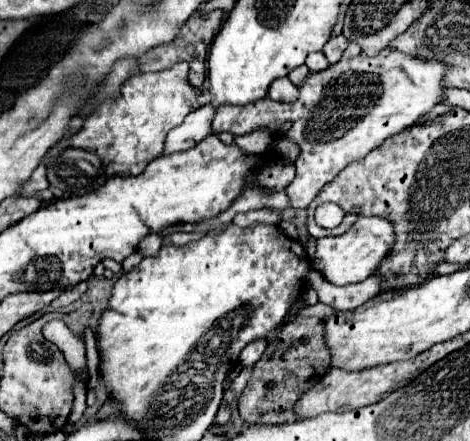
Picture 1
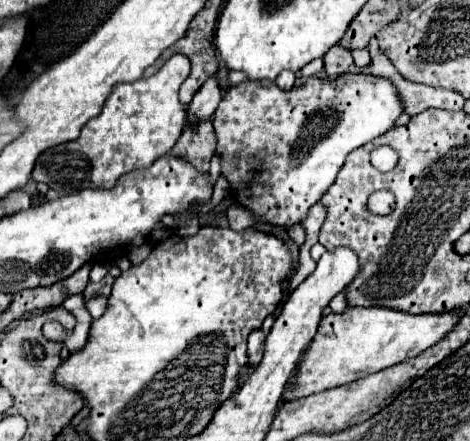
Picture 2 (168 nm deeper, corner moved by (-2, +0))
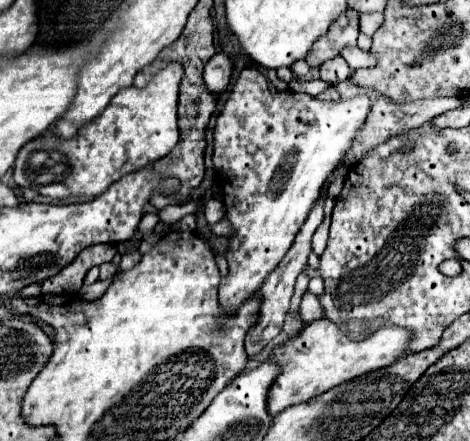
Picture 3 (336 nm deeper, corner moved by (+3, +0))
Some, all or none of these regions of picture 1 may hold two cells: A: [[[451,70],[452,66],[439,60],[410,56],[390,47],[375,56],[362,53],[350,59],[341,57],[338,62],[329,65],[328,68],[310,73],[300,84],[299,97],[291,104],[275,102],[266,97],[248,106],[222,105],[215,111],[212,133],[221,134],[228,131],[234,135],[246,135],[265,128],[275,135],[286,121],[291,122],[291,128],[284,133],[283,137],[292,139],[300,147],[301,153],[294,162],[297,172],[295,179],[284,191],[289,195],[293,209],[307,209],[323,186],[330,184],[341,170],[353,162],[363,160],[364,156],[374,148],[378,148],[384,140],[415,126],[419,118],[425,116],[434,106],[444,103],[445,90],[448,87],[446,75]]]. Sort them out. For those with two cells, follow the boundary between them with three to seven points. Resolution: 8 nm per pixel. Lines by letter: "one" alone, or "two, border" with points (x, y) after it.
A: one

